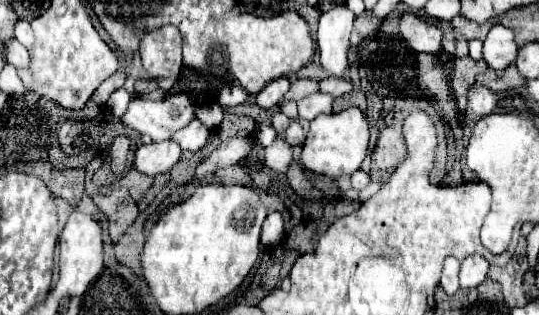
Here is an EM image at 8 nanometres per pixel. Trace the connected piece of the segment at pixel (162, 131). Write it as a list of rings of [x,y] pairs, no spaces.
[[[176,93],[160,101],[150,101],[146,97],[132,99],[128,113],[122,117],[124,125],[150,135],[154,141],[170,139],[174,131],[186,127],[192,119],[194,105],[186,93]]]

